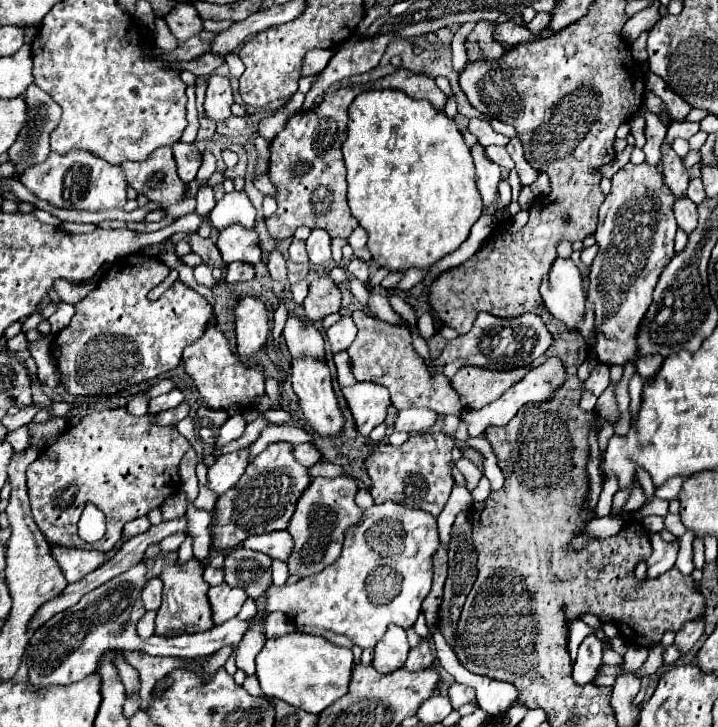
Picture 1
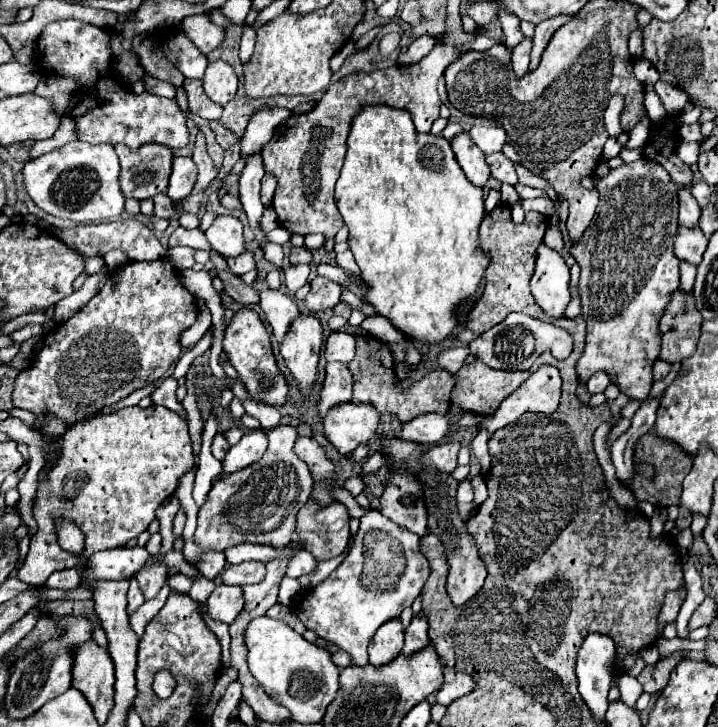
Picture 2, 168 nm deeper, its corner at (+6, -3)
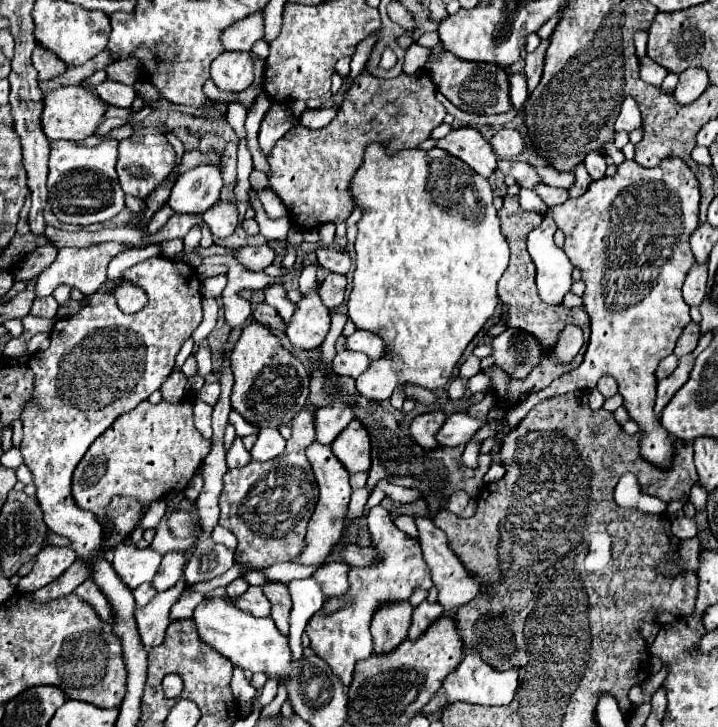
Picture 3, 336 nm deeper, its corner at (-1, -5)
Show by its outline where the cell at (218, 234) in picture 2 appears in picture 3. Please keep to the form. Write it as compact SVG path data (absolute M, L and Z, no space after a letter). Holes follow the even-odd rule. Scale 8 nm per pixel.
M219 201L215 207L205 211L203 221L209 225L211 233L219 239L225 239L233 235L239 219L237 219L237 207L229 201Z

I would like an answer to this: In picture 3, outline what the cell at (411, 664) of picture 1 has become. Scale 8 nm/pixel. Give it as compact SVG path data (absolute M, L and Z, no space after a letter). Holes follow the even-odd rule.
M423 601L413 611L413 623L411 623L411 629L409 629L409 639L411 641L419 639L419 635L423 635L427 631L427 627L431 627L435 623L435 619L439 619L441 615L443 615L443 607L439 603Z

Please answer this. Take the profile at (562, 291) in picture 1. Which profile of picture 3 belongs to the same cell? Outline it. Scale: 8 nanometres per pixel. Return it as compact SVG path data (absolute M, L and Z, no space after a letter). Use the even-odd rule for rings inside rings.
M543 217L543 223L535 227L527 237L527 251L537 267L537 289L541 301L547 305L561 305L565 293L571 287L573 265L553 243L553 233L557 231L551 217Z

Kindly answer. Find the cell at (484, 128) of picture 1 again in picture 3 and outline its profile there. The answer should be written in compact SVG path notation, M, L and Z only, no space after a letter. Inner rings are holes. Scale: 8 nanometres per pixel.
M499 129L491 135L489 139L493 151L497 157L501 159L509 159L513 155L519 155L523 149L525 149L525 143L523 143L523 137L513 131L513 129Z

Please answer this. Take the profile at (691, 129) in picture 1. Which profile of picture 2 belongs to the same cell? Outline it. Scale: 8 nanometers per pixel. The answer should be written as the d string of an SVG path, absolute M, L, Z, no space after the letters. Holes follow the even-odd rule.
M694 123L694 125L682 125L680 127L680 137L684 141L702 141L702 133L700 133L700 125Z

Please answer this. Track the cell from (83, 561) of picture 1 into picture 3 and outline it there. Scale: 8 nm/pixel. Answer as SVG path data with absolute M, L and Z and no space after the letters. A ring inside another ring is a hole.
M121 543L113 549L113 569L119 575L119 579L135 589L141 583L147 583L157 573L157 567L161 563L161 555L153 549L137 549L131 543Z

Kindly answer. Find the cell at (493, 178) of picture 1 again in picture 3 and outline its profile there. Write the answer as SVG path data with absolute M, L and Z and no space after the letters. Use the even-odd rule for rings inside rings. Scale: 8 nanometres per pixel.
M473 127L453 129L447 137L437 141L437 147L465 161L477 175L489 179L495 171L495 153L489 141Z

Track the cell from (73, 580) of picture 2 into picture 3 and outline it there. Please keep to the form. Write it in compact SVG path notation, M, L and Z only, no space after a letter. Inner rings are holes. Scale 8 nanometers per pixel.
M91 579L83 581L73 593L79 599L83 599L85 603L89 603L103 621L111 621L111 607L107 607L107 601L103 599L103 593L99 591L99 587L95 587L95 583L91 583Z

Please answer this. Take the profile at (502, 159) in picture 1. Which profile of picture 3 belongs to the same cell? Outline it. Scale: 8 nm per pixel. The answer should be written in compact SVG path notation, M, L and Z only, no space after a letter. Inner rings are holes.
M499 159L497 169L501 171L503 177L511 175L521 187L527 187L527 189L533 189L535 183L541 183L541 179L537 177L537 173L533 171L533 167L529 163L511 161L511 159Z

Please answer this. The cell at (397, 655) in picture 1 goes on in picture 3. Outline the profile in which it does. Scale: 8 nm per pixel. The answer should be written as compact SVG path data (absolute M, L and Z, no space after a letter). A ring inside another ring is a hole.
M409 601L383 605L375 613L375 619L371 621L371 635L377 655L393 651L407 639L411 627L411 613L413 607Z

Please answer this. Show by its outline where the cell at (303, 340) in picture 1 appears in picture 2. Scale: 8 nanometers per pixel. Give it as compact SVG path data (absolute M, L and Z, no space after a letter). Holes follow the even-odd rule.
M266 289L260 293L260 307L268 319L268 323L272 325L272 331L274 331L274 337L278 341L284 339L290 323L296 319L296 313L298 311L298 305L296 301L282 293L280 289Z

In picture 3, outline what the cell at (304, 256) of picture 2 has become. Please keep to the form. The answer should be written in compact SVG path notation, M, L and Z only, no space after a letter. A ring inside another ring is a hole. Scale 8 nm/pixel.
M319 247L315 251L315 265L331 273L347 273L351 267L351 259L347 253L337 251L335 247Z

